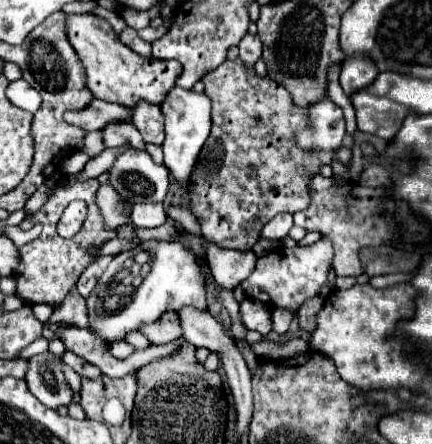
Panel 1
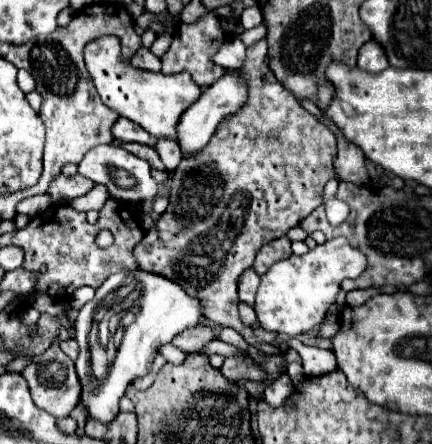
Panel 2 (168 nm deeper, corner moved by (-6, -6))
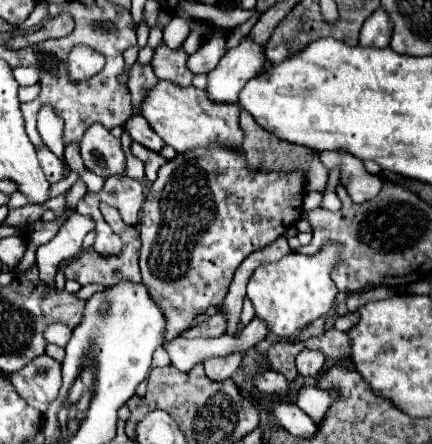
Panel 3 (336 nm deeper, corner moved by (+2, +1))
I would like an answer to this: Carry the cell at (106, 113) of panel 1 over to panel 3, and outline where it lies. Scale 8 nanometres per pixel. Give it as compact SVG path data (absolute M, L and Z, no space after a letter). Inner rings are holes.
M130 117L126 121L126 131L132 135L132 139L152 151L160 151L166 143L154 133L154 129L144 121L144 117Z

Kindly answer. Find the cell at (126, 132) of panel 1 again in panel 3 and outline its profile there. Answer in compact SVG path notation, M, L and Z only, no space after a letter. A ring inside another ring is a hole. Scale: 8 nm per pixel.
M132 143L132 153L134 153L140 161L144 161L144 167L146 167L146 179L148 179L148 181L154 181L158 169L166 163L166 159L164 159L160 153L154 153L154 151L142 147L140 143Z

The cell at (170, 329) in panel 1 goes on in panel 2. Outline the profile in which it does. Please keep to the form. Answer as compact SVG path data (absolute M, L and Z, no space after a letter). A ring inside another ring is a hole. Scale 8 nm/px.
M198 324L194 328L186 328L184 332L180 332L178 336L172 338L172 344L184 352L198 352L206 342L210 342L214 338L214 332L204 326L204 324Z

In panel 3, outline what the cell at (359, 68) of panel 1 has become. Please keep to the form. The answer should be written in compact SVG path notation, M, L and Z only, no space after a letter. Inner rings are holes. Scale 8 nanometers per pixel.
M376 9L360 31L360 45L362 47L388 47L392 37L392 19L384 9Z

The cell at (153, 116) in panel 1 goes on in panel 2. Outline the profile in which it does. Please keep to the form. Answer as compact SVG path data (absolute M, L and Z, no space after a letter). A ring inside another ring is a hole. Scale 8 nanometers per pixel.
M158 140L154 148L156 148L156 152L160 154L160 160L164 162L164 166L170 172L180 164L182 154L180 154L180 146L174 140Z

